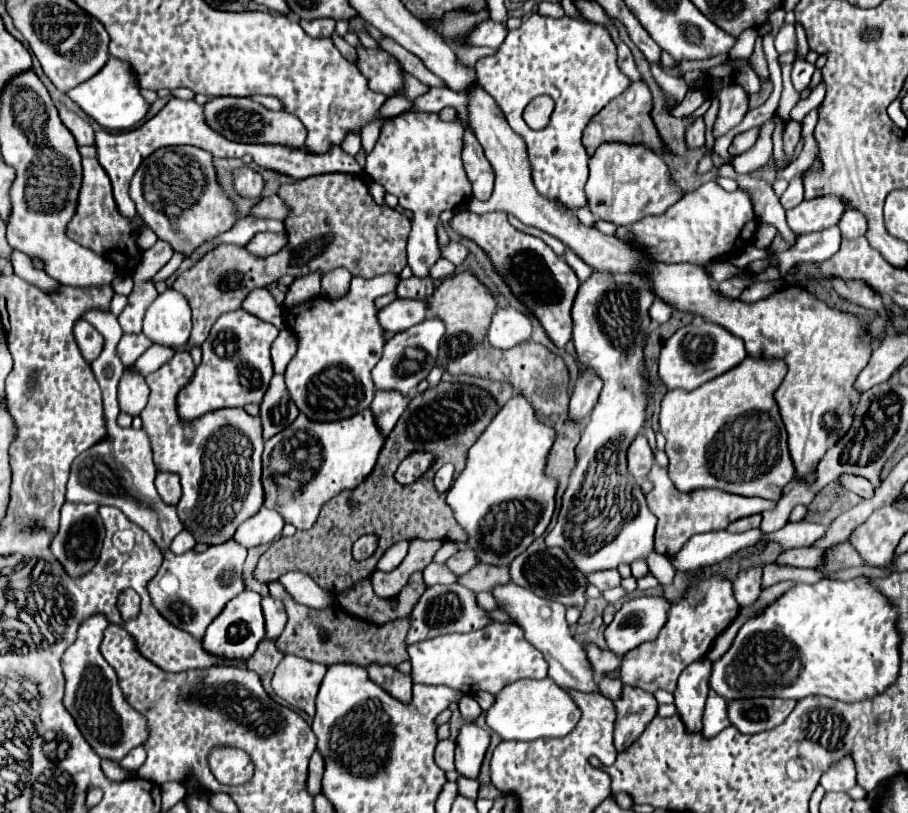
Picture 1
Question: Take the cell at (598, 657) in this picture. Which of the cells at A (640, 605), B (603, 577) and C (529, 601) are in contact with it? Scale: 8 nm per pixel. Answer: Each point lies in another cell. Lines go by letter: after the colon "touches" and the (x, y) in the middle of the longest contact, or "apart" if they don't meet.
A: touches (611, 652)
B: apart
C: touches (590, 662)

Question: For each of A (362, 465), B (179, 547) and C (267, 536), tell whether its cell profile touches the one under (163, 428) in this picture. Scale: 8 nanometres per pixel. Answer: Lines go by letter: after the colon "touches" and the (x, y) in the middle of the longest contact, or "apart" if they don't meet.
A: touches (261, 473)
B: touches (191, 534)
C: touches (245, 520)

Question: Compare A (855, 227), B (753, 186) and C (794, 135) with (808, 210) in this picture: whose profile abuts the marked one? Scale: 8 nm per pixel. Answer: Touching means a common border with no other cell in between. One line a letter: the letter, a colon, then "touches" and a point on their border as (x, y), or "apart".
A: touches (842, 216)
B: touches (788, 224)
C: apart

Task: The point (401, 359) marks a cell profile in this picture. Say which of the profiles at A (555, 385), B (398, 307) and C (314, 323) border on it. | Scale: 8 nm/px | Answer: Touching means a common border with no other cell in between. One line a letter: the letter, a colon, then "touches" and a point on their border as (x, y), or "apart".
A: touches (444, 333)
B: touches (412, 326)
C: touches (376, 364)

